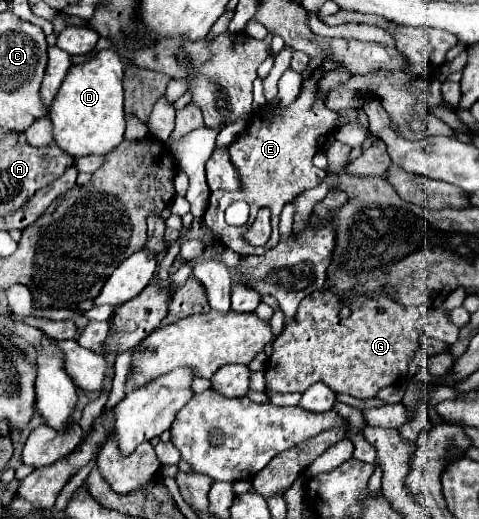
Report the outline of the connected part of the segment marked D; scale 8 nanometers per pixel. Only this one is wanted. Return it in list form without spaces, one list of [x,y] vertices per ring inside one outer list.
[[[114,49],[96,51],[80,65],[72,65],[52,103],[48,117],[54,125],[56,145],[72,157],[104,155],[124,139],[124,65]]]

